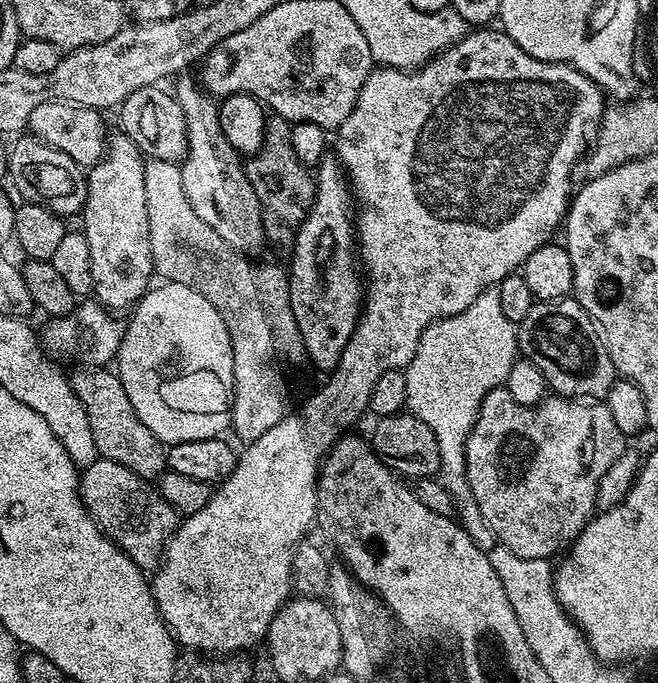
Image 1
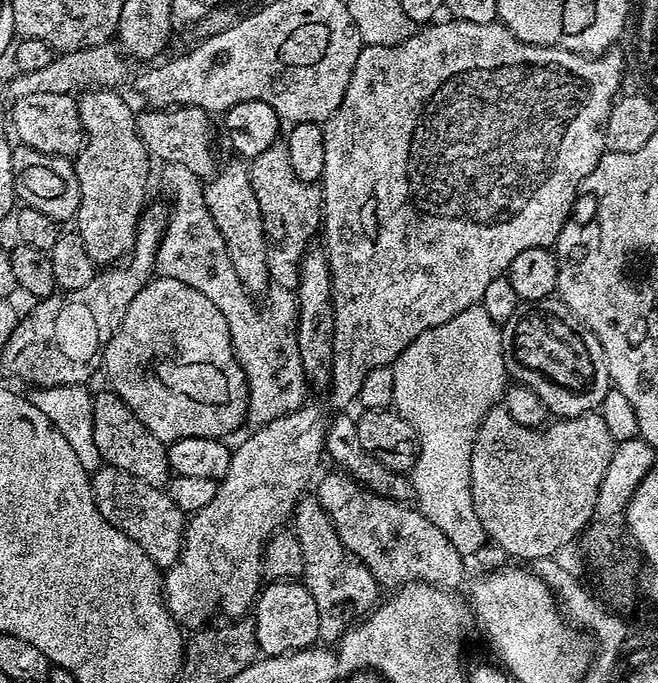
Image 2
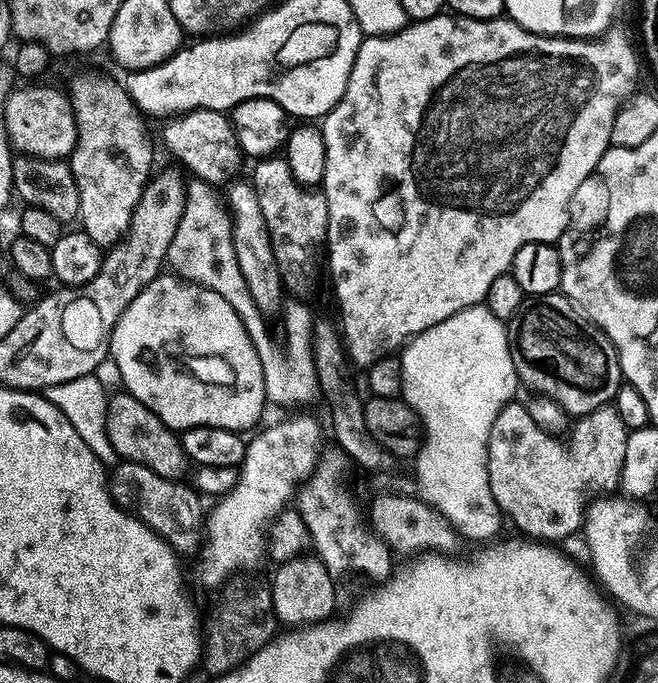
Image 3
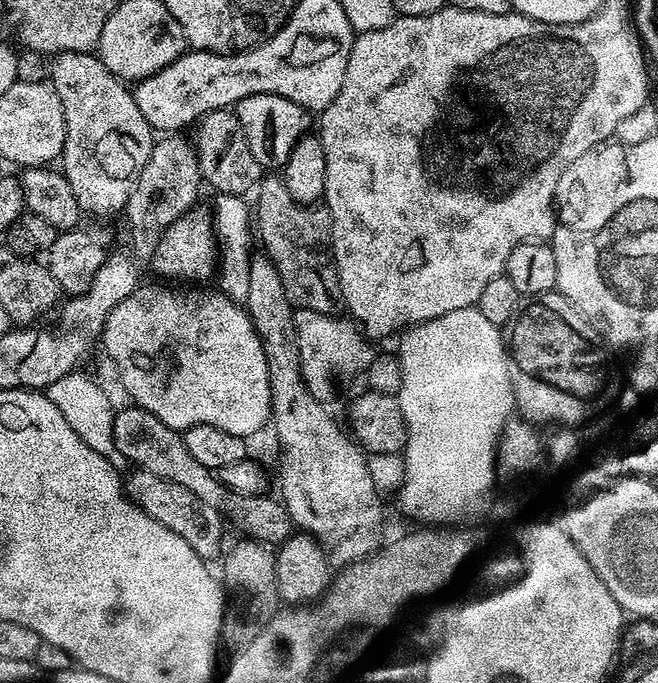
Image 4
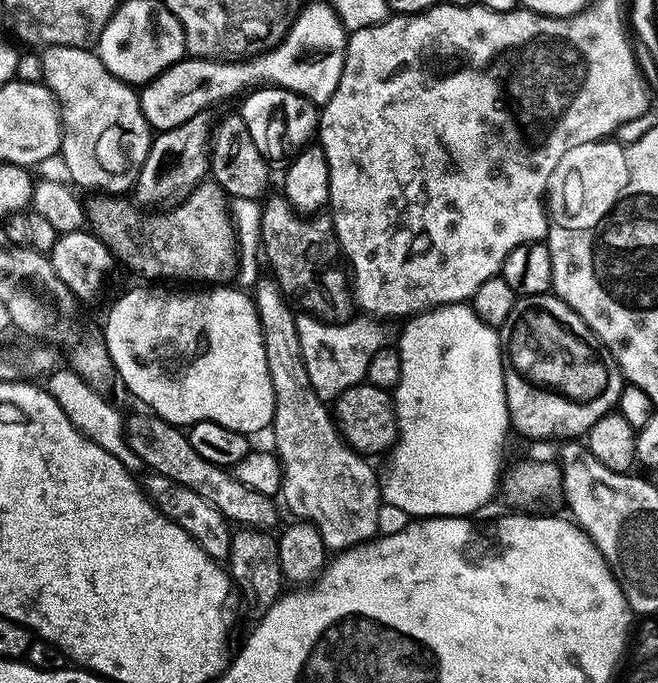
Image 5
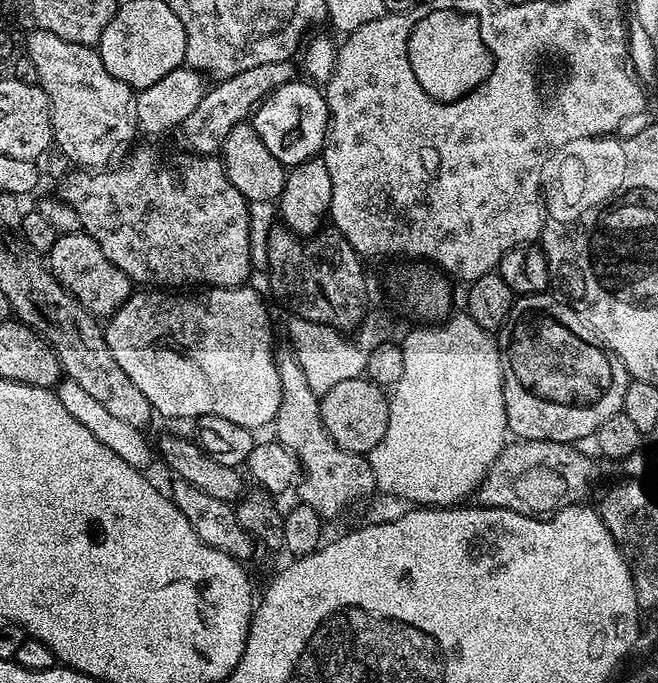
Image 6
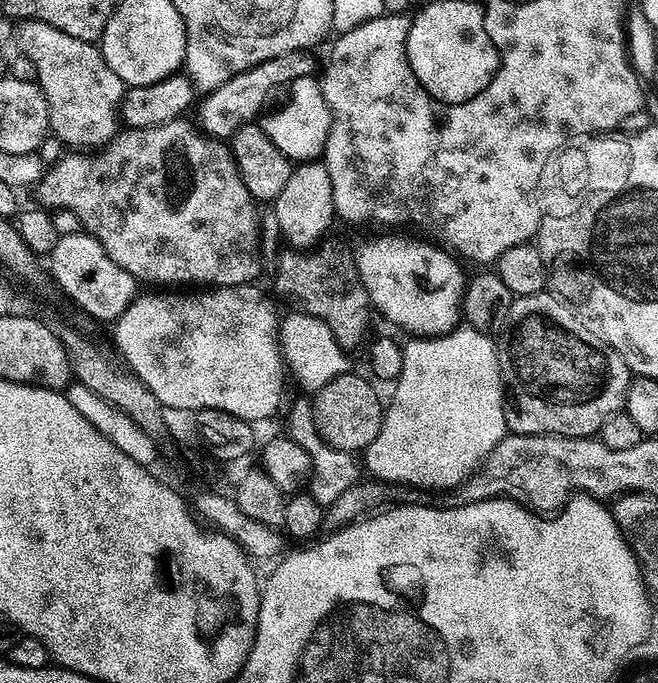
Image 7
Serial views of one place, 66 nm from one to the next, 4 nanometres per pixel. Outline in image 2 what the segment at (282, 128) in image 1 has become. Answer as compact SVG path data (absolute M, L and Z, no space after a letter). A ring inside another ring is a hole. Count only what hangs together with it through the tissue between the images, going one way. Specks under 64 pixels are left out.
M284 142L274 143L262 150L262 154L251 157L247 170L250 186L254 186L256 191L258 210L262 210L262 222L268 235L268 265L273 281L291 285L297 279L308 243L315 236L317 238L321 231L324 219L323 191L316 184L308 184L298 178L294 166L290 164L287 143Z

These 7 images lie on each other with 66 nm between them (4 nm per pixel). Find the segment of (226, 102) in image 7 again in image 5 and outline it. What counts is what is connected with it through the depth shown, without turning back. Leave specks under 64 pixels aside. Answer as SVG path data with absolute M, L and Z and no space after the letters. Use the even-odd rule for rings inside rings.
M205 110L182 122L182 126L156 132L146 154L146 162L142 162L142 170L136 176L134 192L148 202L168 200L171 196L183 197L203 181L210 172L210 141L214 131L212 114Z

